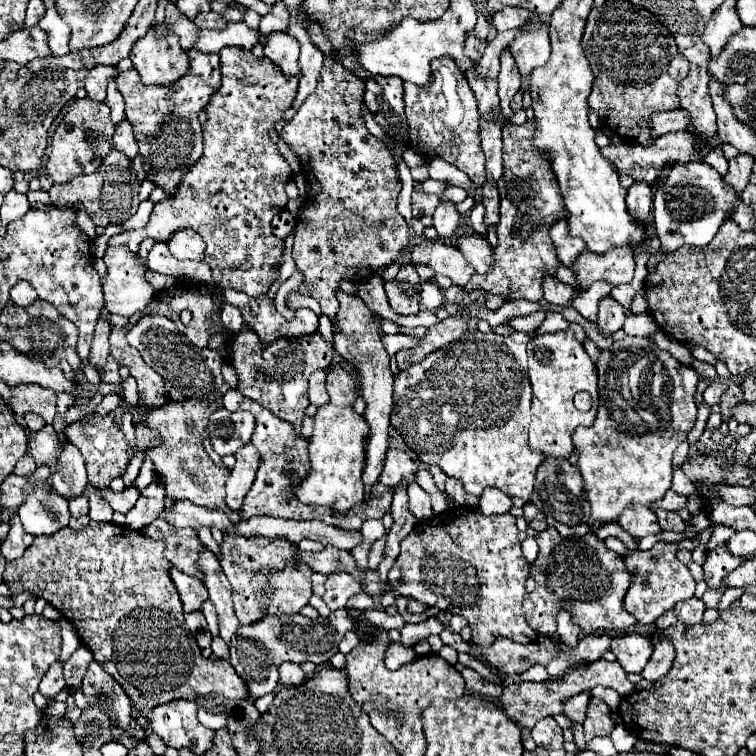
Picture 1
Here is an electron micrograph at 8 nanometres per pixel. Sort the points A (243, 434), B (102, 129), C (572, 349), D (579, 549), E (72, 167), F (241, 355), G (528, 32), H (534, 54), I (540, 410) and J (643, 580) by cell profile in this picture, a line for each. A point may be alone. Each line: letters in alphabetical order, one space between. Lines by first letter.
A
B E
C I
D
F
G H
J

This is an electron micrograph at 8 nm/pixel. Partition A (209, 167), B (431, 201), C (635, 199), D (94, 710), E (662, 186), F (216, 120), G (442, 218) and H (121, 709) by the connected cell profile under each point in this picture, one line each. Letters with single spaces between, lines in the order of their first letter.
A F
B
C
D H
E
G

